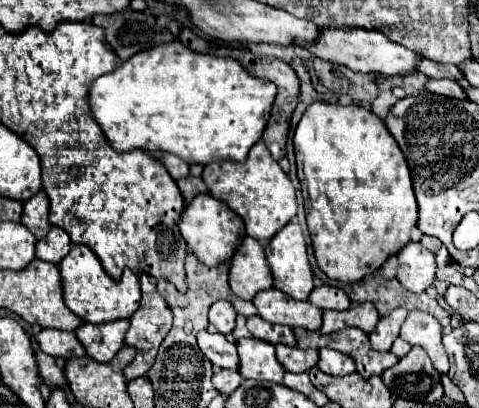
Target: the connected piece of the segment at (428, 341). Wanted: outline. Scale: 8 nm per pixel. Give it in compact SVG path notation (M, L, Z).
M409 311L405 323L401 325L401 337L411 345L423 347L439 373L449 371L447 353L441 343L441 325L433 315L423 311Z

